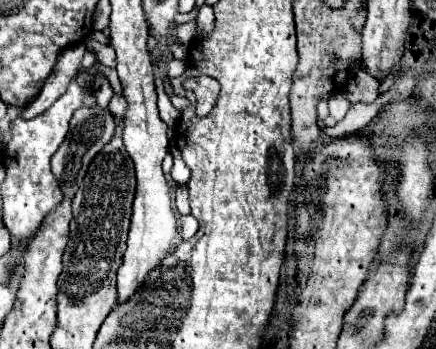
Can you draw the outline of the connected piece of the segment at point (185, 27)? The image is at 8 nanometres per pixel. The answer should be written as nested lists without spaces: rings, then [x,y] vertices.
[[[196,21],[180,24],[175,27],[175,36],[184,45],[190,45],[196,37]]]

